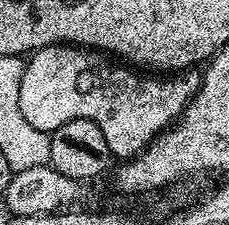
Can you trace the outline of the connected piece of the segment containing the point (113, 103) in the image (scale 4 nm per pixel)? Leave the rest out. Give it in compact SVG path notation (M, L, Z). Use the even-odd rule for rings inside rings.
M51 44L29 55L20 82L20 112L24 112L24 120L28 120L32 128L47 132L60 128L60 124L68 124L68 120L92 120L98 125L100 132L104 132L104 140L111 155L115 159L125 160L139 154L149 146L154 137L170 129L181 118L184 108L193 100L194 93L201 84L202 74L194 68L174 72L169 76L151 76L129 65L119 64L105 53L85 46Z

